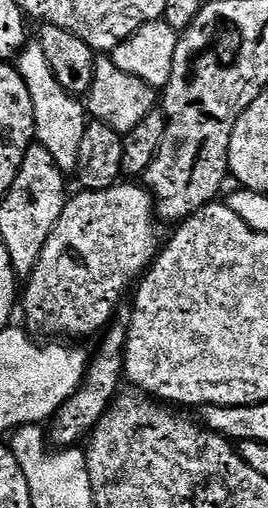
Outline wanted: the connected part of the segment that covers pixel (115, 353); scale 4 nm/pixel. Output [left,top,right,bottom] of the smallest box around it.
[49,321,128,449]

